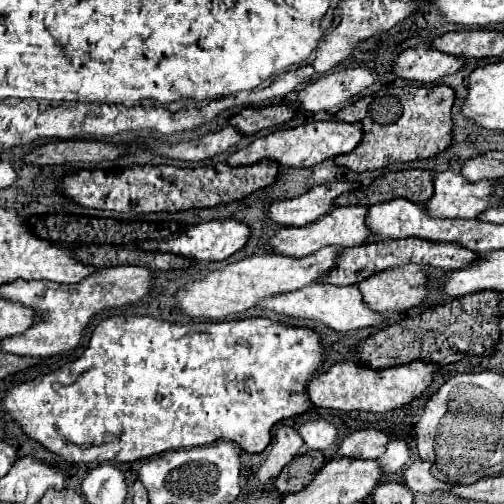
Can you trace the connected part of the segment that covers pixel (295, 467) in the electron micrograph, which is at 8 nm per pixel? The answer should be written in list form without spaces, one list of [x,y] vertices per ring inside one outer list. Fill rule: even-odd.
[[[296,455],[296,459],[292,459],[292,463],[288,463],[288,467],[284,467],[284,471],[276,477],[274,487],[280,495],[288,495],[288,493],[296,493],[300,489],[306,487],[306,483],[312,481],[314,471],[310,471],[310,455]]]

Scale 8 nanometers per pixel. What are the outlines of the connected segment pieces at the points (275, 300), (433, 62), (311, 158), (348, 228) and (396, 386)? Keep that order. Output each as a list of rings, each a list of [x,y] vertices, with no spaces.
[[[314,283],[312,287],[304,287],[304,289],[292,291],[288,295],[274,295],[272,299],[264,299],[264,303],[260,307],[276,311],[278,315],[322,321],[324,325],[328,325],[336,331],[344,331],[344,333],[354,331],[354,329],[376,327],[388,319],[384,313],[376,313],[364,303],[358,285],[356,287],[336,287],[336,285],[328,285],[328,283]]]
[[[408,49],[398,55],[394,63],[394,73],[410,81],[434,83],[446,75],[460,71],[462,67],[462,57],[454,57],[438,49]]]
[[[312,121],[300,127],[292,127],[292,129],[280,129],[274,131],[266,137],[256,139],[254,143],[250,143],[246,149],[236,151],[230,159],[228,165],[236,167],[236,165],[254,165],[262,159],[274,159],[278,161],[282,167],[312,167],[322,163],[328,157],[336,157],[342,153],[350,153],[362,139],[362,125],[360,123],[344,123],[344,121]]]
[[[364,205],[336,207],[332,213],[324,215],[324,219],[318,219],[316,223],[310,223],[306,227],[284,227],[284,229],[280,229],[272,237],[270,245],[274,251],[288,255],[288,257],[306,257],[306,255],[310,255],[322,247],[328,247],[328,245],[358,247],[358,245],[374,241],[374,235],[366,225],[366,215],[368,215],[368,207],[364,207]]]
[[[416,359],[406,365],[388,367],[388,369],[370,369],[368,365],[344,361],[332,365],[326,373],[318,375],[308,385],[308,397],[316,407],[336,409],[336,411],[370,411],[370,413],[386,413],[392,409],[400,409],[408,405],[412,399],[420,397],[434,379],[434,373],[438,371],[438,365],[426,363],[422,359]]]

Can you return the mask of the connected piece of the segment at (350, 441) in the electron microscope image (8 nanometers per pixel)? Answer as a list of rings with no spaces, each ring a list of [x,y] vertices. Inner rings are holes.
[[[362,429],[348,435],[340,447],[340,457],[356,457],[356,459],[378,459],[386,451],[388,437],[376,429]]]

